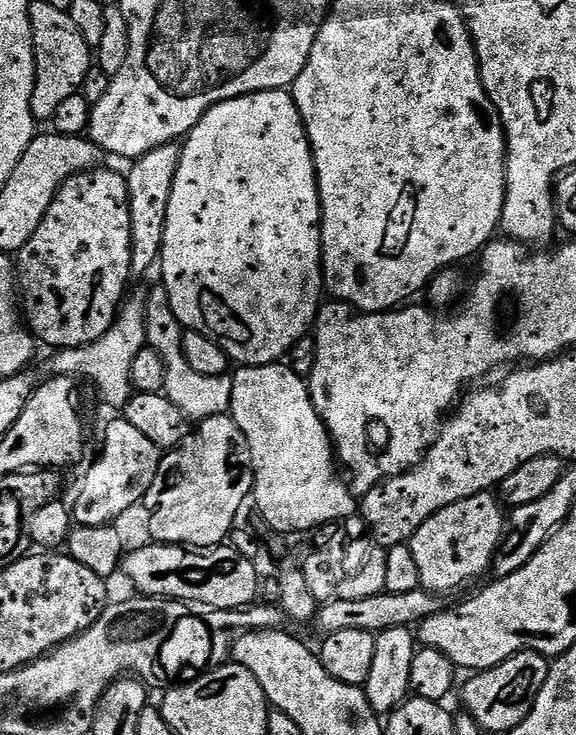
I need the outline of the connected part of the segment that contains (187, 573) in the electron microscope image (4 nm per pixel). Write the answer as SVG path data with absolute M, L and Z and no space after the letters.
M148 542L145 548L136 548L123 557L122 572L132 579L132 584L137 588L137 593L148 598L167 598L170 600L193 600L202 602L206 606L219 608L247 608L248 605L257 603L256 591L261 591L262 580L256 577L256 564L243 557L238 550L231 546L217 546L193 550L191 547L177 546L174 544L161 544Z

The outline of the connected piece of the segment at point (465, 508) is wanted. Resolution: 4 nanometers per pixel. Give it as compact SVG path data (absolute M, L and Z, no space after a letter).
M491 491L479 492L477 496L454 502L426 518L426 522L422 522L420 529L414 533L410 547L414 562L418 562L421 585L427 591L437 594L452 592L467 580L491 569L506 531L505 509L501 501L492 495Z

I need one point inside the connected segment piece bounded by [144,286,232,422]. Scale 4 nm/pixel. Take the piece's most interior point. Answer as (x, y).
(199, 396)

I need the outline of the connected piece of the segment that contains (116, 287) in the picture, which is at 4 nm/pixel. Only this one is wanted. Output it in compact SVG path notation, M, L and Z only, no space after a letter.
M97 166L71 176L60 187L50 210L46 210L46 218L42 218L42 226L34 230L34 238L26 242L14 260L23 319L33 337L41 345L49 344L52 350L84 348L102 338L116 323L122 301L129 291L127 280L132 276L132 239L128 182L121 173L119 176L104 167Z

